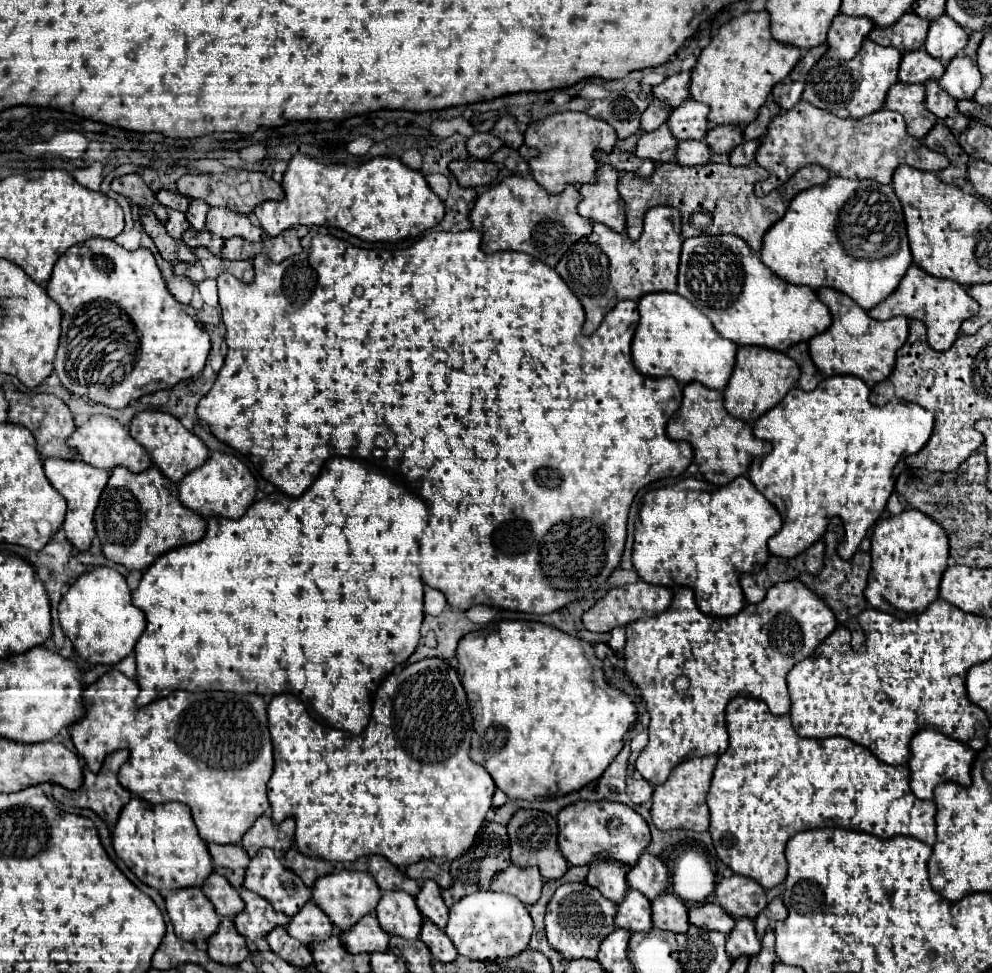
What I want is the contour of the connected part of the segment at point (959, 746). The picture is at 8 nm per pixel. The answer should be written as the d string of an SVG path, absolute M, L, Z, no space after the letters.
M920 729L910 743L910 751L910 787L918 799L930 799L932 789L942 781L954 781L964 787L970 785L970 769L976 759L976 751L970 749L970 745L946 737L936 729Z

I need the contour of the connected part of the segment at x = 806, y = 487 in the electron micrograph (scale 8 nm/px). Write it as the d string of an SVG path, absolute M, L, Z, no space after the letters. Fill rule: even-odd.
M834 375L824 379L814 391L792 387L788 395L754 423L754 435L772 443L772 453L758 457L750 465L750 481L754 487L778 507L784 525L780 533L770 537L768 549L772 555L794 557L823 538L830 515L840 515L844 525L844 541L838 553L850 559L866 531L880 519L886 501L894 491L894 483L906 467L904 457L918 453L930 439L934 429L934 413L916 403L894 401L888 407L876 407L868 399L868 387L854 375Z

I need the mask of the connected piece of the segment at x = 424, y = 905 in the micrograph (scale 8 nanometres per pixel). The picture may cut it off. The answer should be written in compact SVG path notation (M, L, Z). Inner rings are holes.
M432 879L422 881L422 889L416 895L416 905L418 905L420 913L424 917L428 917L434 925L438 925L440 929L446 927L448 907L444 905L444 901L440 897L440 887Z

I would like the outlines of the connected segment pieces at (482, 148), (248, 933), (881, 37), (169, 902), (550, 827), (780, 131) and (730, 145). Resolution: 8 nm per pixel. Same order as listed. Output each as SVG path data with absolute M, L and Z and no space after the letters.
M474 133L468 139L468 153L476 159L490 159L490 155L500 147L502 141L498 141L498 137L492 133Z
M240 887L238 891L246 903L246 909L234 917L234 925L240 935L248 937L250 941L256 941L258 937L266 937L274 927L288 923L288 917L274 911L260 895L252 893L246 887Z
M908 11L898 23L892 27L874 27L868 35L868 39L876 41L878 45L896 47L900 53L916 51L924 45L928 35L928 21L920 15Z
M200 887L170 891L166 895L166 911L176 935L186 941L206 941L220 925L220 915Z
M518 809L508 823L508 837L510 837L510 859L516 867L536 865L544 879L560 879L568 871L568 861L562 857L558 843L556 843L558 827L556 819L546 811L536 809Z
M800 101L794 109L782 111L774 117L768 135L758 147L756 163L770 173L764 183L758 183L756 191L758 195L766 195L808 163L818 163L830 173L848 179L874 179L878 183L890 183L892 173L900 163L936 173L948 167L948 157L944 153L934 153L920 139L908 135L906 121L896 111L880 109L862 119L840 119L810 105L808 101Z
M714 125L706 133L706 143L714 153L730 153L742 141L744 133L740 125Z

